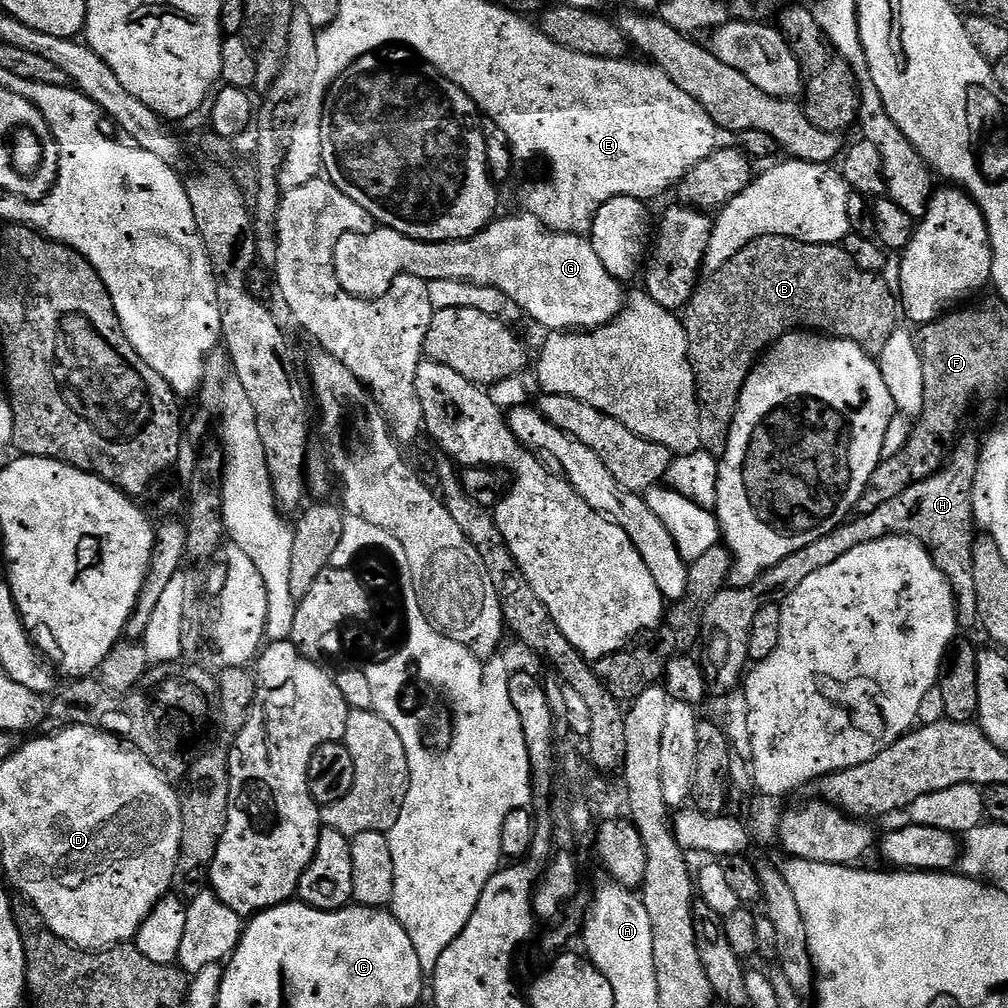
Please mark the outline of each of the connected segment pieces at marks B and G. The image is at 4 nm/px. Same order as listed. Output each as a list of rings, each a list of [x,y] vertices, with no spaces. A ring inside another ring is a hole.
[[[760,237],[738,251],[734,258],[726,262],[726,266],[722,266],[722,270],[711,273],[707,279],[692,293],[691,298],[688,300],[688,307],[683,309],[682,319],[686,330],[686,338],[688,339],[688,357],[696,375],[696,399],[700,401],[700,447],[717,458],[726,454],[726,442],[730,434],[730,426],[734,422],[734,414],[736,413],[736,407],[740,401],[746,378],[755,368],[756,361],[777,340],[781,340],[787,332],[807,330],[825,336],[835,336],[838,340],[854,342],[863,352],[878,354],[882,350],[882,346],[886,346],[886,342],[890,342],[890,338],[896,333],[898,327],[898,321],[896,321],[896,312],[898,316],[897,293],[892,292],[890,286],[886,286],[883,275],[860,270],[855,265],[854,259],[850,258],[850,254],[840,244],[811,244],[810,242],[796,241],[794,238],[788,237]]]
[[[523,214],[524,216],[508,216],[505,220],[501,218],[493,219],[487,228],[483,228],[476,236],[470,237],[468,240],[447,240],[446,242],[426,242],[425,240],[415,240],[406,234],[398,234],[398,230],[386,228],[383,226],[373,227],[371,230],[350,230],[342,238],[338,238],[338,246],[334,250],[334,270],[338,282],[342,286],[342,290],[346,290],[346,294],[357,296],[359,300],[377,300],[386,294],[386,290],[390,290],[390,286],[399,276],[417,276],[423,280],[453,280],[454,282],[462,282],[463,284],[477,284],[483,288],[496,288],[509,301],[512,300],[529,316],[532,320],[537,320],[542,327],[548,328],[552,332],[566,332],[569,330],[591,330],[600,328],[603,324],[608,324],[613,320],[621,308],[626,303],[626,292],[623,292],[621,281],[610,276],[605,266],[602,266],[601,259],[595,254],[589,241],[583,235],[573,234],[570,232],[553,232],[536,216],[531,214]]]

